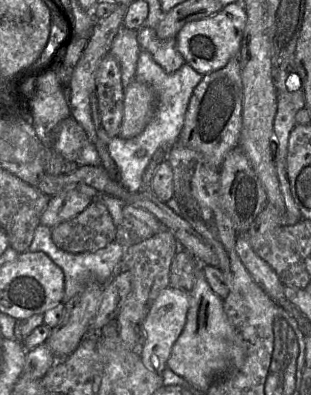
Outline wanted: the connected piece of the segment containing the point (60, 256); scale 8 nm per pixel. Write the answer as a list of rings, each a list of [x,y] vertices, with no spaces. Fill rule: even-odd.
[[[39,224],[34,231],[33,240],[28,251],[44,252],[62,269],[64,273],[65,289],[61,302],[66,303],[78,292],[91,284],[100,283],[106,285],[119,269],[119,263],[124,254],[124,246],[114,240],[105,248],[95,252],[69,253],[63,251],[54,244],[51,237],[51,228]]]

